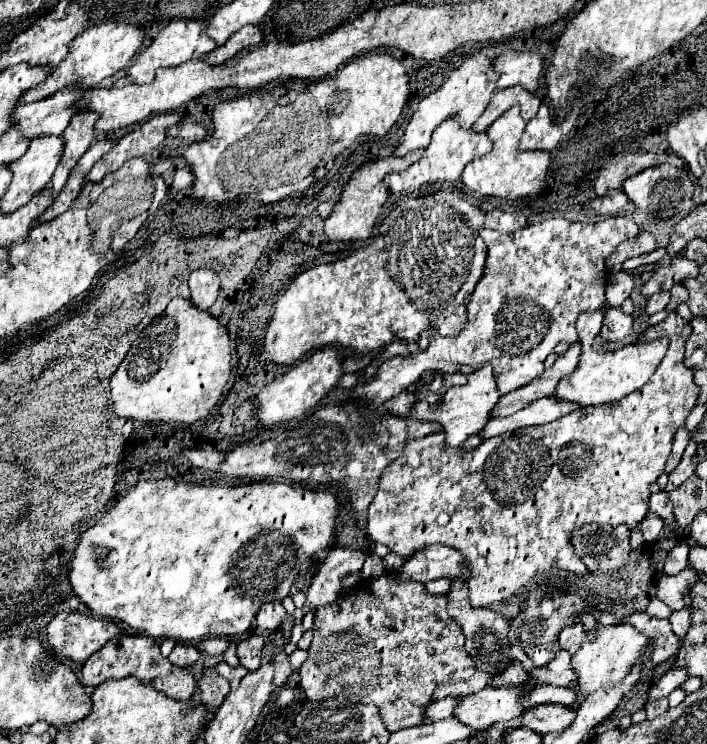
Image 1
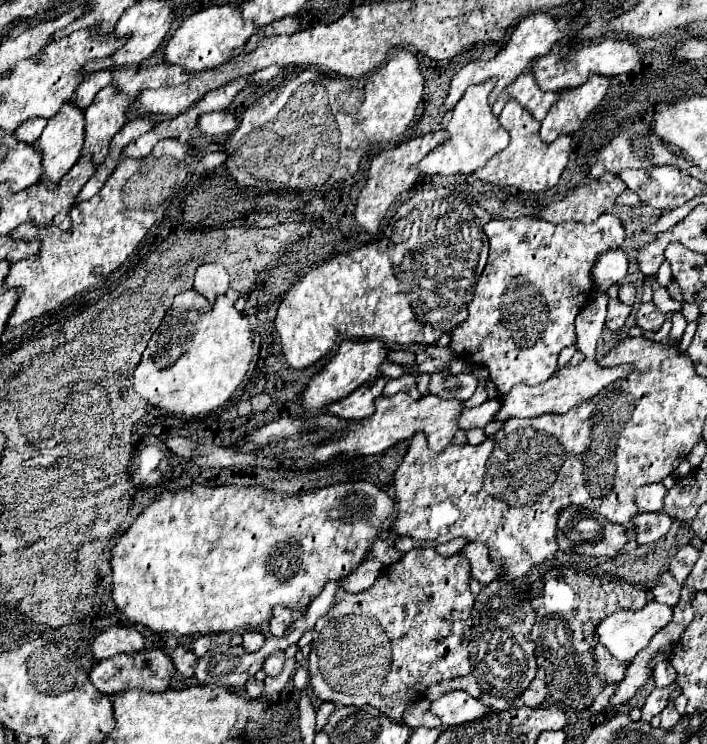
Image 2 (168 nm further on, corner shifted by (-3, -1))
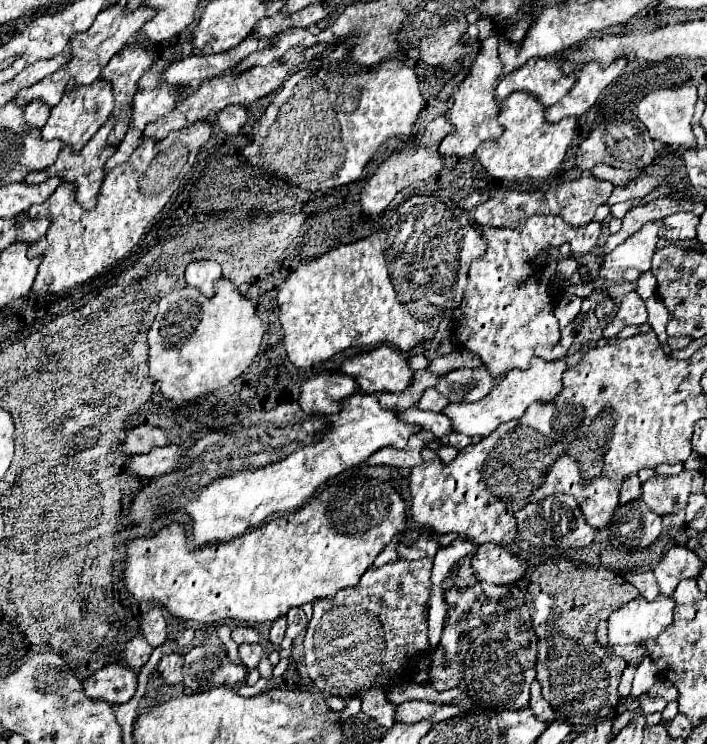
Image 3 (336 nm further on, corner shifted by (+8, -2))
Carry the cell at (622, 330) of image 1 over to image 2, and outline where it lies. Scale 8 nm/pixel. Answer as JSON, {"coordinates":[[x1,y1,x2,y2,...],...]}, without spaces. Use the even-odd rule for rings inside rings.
{"coordinates":[[609,299,609,305,607,305,607,323,605,325,611,331,617,331,617,329,621,329,625,325,629,313,631,313,629,305,621,303,619,299]]}

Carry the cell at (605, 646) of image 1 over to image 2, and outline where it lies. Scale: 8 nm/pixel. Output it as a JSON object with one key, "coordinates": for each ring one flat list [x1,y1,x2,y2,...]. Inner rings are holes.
{"coordinates":[[649,601,643,609,639,611,631,611,631,609,617,609,613,615,609,615,599,627,597,627,597,639,599,643,603,643,611,655,615,659,627,661,633,659,641,649,645,649,649,645,649,641,653,639,653,635,663,629,669,621,673,619,673,607,661,605,657,601]]}

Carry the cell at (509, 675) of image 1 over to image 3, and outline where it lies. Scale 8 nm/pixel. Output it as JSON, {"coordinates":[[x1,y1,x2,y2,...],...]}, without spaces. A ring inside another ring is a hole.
{"coordinates":[[534,680,532,682,532,688,530,688,530,710,534,712,534,716,538,718,538,720,544,720,544,722,550,722,550,720,554,720,556,718,556,714,554,714,554,710,550,708,550,704,542,698,542,694,540,694,540,682,538,680]]}

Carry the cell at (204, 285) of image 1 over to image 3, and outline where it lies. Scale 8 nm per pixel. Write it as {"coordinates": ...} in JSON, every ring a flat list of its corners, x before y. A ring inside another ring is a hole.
{"coordinates":[[202,260,202,262,192,262,186,268,186,282,192,288,198,288,204,296,214,294,214,282,220,278,220,264,212,260]]}

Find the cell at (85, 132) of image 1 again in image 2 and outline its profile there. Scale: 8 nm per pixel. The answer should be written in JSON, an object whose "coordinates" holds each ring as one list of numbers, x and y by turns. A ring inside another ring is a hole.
{"coordinates":[[109,85,97,93,95,101,85,111,87,129,83,153,95,153,95,161,105,161,113,135,127,123,129,105,129,99,117,85]]}

